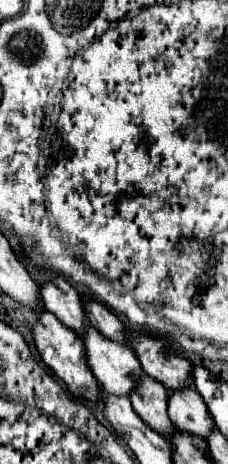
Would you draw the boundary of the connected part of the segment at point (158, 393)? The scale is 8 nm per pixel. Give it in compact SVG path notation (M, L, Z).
M146 374L138 388L130 394L130 402L144 424L166 438L172 438L176 426L172 426L172 420L168 418L168 390L160 382L148 378Z

